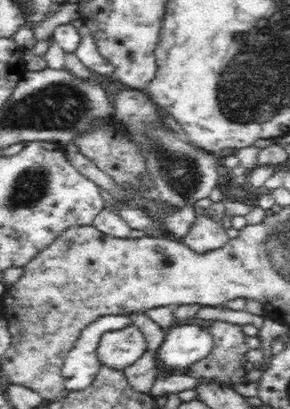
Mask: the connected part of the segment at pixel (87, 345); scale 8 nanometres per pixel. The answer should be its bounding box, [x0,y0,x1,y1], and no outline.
[62,315,133,392]

